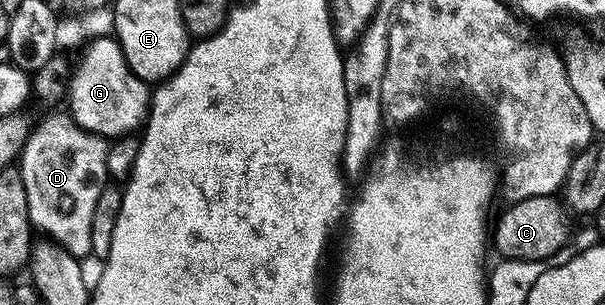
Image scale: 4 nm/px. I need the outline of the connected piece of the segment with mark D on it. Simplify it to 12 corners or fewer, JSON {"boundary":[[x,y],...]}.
{"boundary":[[48,117],[18,158],[33,230],[71,257],[109,184],[109,142]]}

